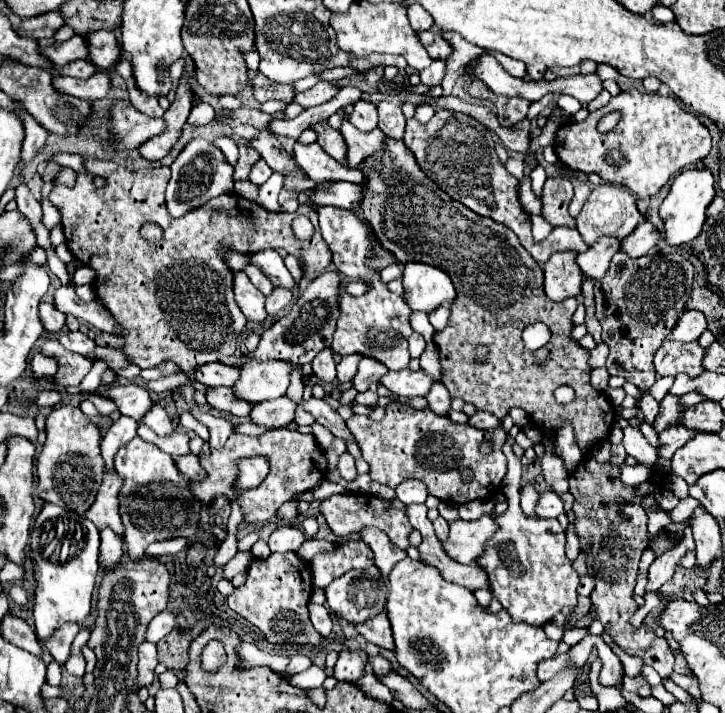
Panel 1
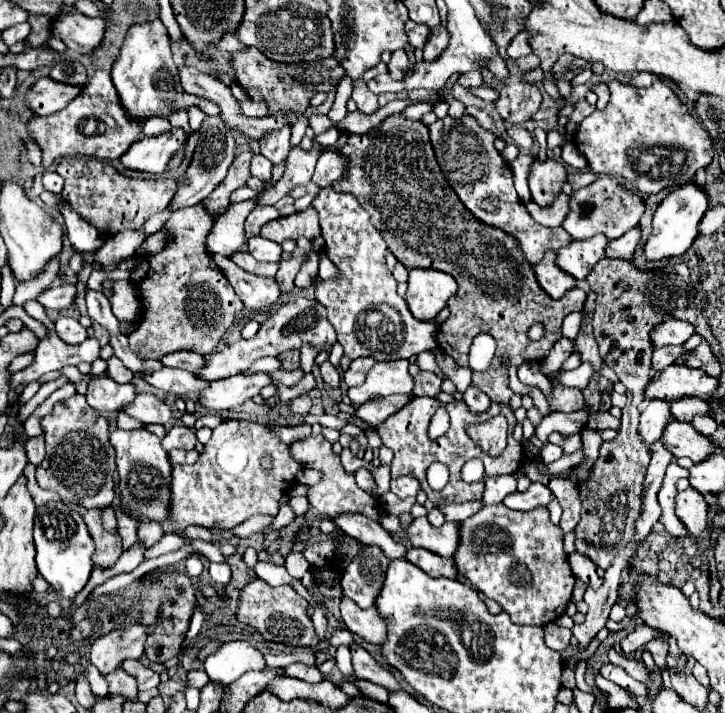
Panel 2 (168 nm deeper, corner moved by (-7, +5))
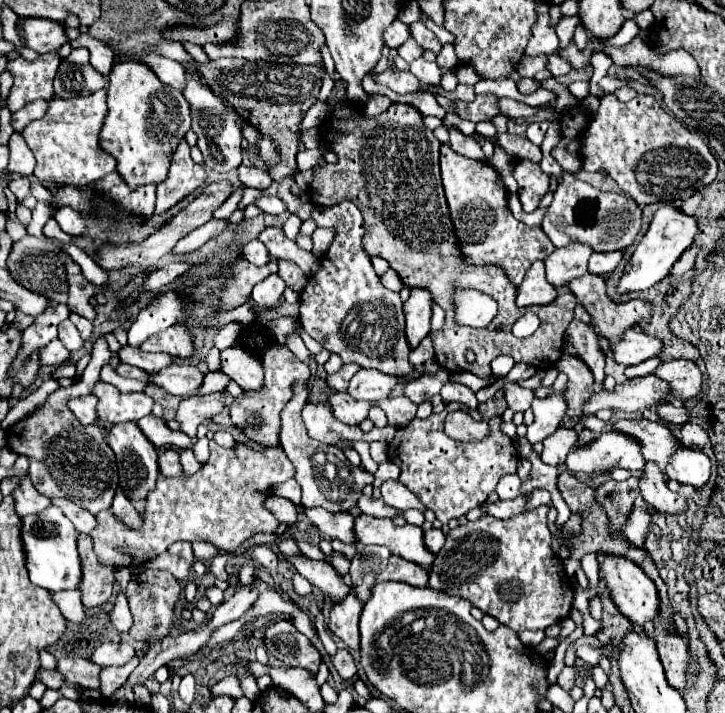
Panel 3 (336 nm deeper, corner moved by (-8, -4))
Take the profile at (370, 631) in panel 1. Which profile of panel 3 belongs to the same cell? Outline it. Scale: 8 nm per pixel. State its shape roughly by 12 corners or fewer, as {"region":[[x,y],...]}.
{"region":[[352,597],[332,605],[328,627],[360,651],[362,605]]}

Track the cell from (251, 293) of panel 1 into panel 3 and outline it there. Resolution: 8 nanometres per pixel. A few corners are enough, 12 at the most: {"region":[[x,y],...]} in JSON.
{"region":[[278,275],[252,289],[258,307],[278,305],[286,285]]}

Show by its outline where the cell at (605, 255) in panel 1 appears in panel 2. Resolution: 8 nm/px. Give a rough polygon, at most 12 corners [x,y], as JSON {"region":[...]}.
{"region":[[603,234],[573,240],[557,250],[555,264],[581,286],[601,258]]}

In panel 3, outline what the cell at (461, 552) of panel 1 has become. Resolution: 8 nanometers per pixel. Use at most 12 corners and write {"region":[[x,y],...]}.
{"region":[[356,519],[356,539],[384,545],[430,567],[436,555],[418,525],[396,527],[390,519]]}

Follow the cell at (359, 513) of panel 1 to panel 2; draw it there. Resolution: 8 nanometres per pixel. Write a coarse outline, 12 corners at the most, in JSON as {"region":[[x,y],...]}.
{"region":[[319,434],[291,442],[291,456],[321,472],[307,500],[323,516],[359,512],[377,520],[381,504],[343,472]]}

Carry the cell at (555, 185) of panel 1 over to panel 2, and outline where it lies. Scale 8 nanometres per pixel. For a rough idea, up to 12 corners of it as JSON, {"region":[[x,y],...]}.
{"region":[[535,158],[529,170],[531,200],[549,206],[567,182],[561,162]]}

